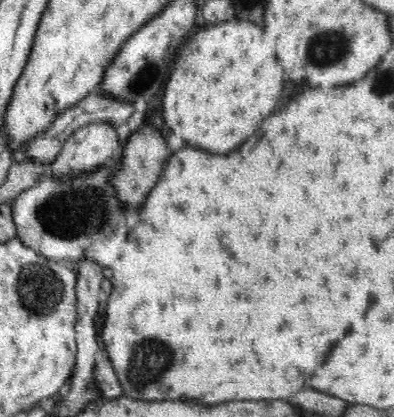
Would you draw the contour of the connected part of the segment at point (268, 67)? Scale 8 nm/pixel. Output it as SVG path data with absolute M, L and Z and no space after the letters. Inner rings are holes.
M230 20L214 24L196 32L188 40L188 44L178 52L170 78L164 86L162 96L164 122L172 130L178 130L188 144L204 148L212 154L226 154L236 146L240 146L250 134L254 134L260 122L274 112L282 88L284 76L276 64L274 42L270 40L270 36L264 32L262 26L252 24L248 20Z

